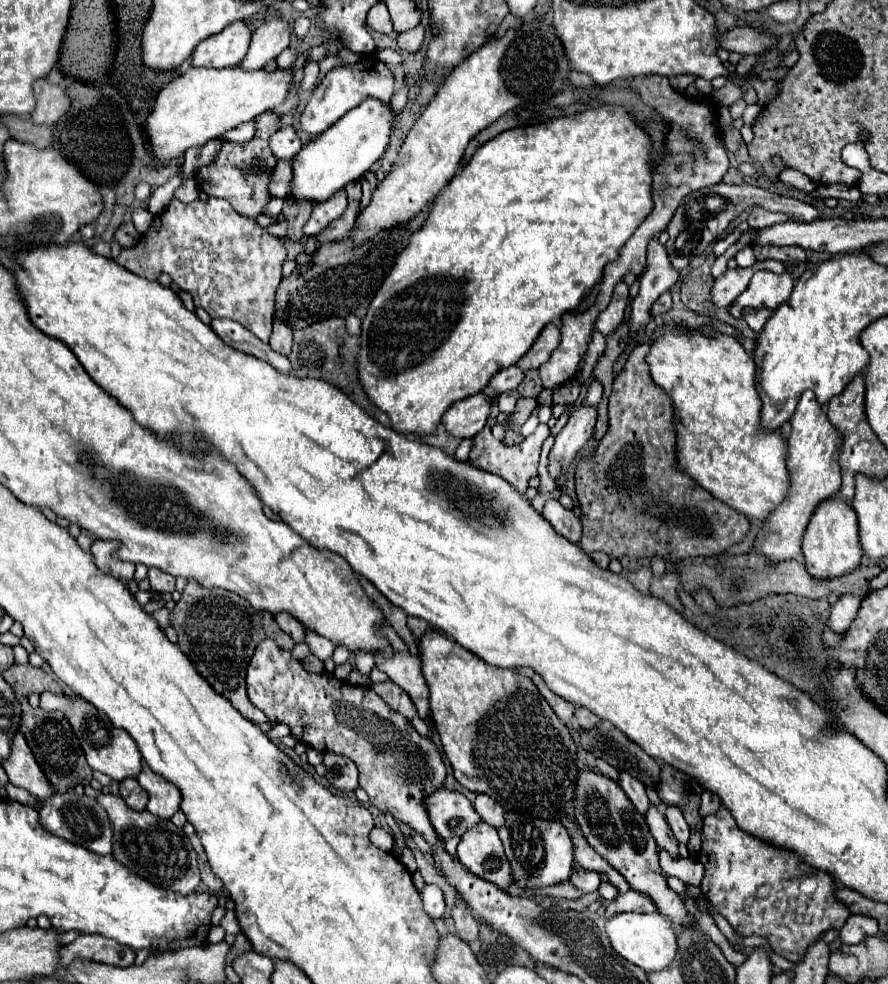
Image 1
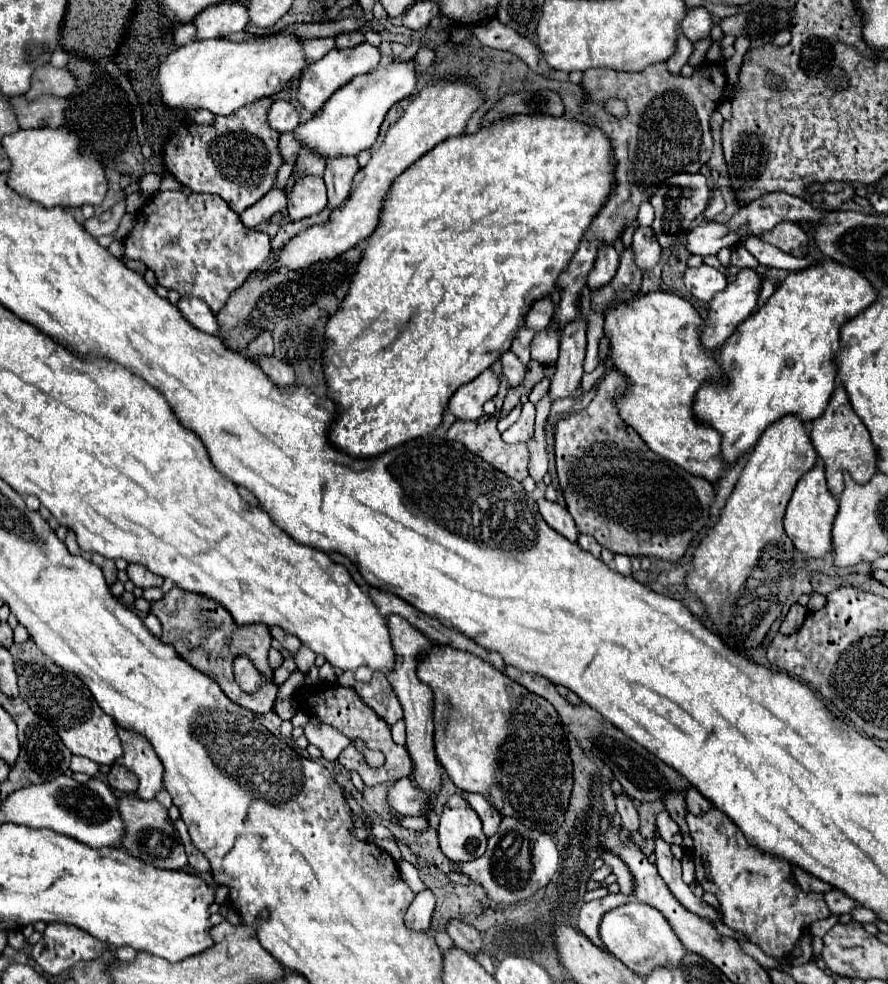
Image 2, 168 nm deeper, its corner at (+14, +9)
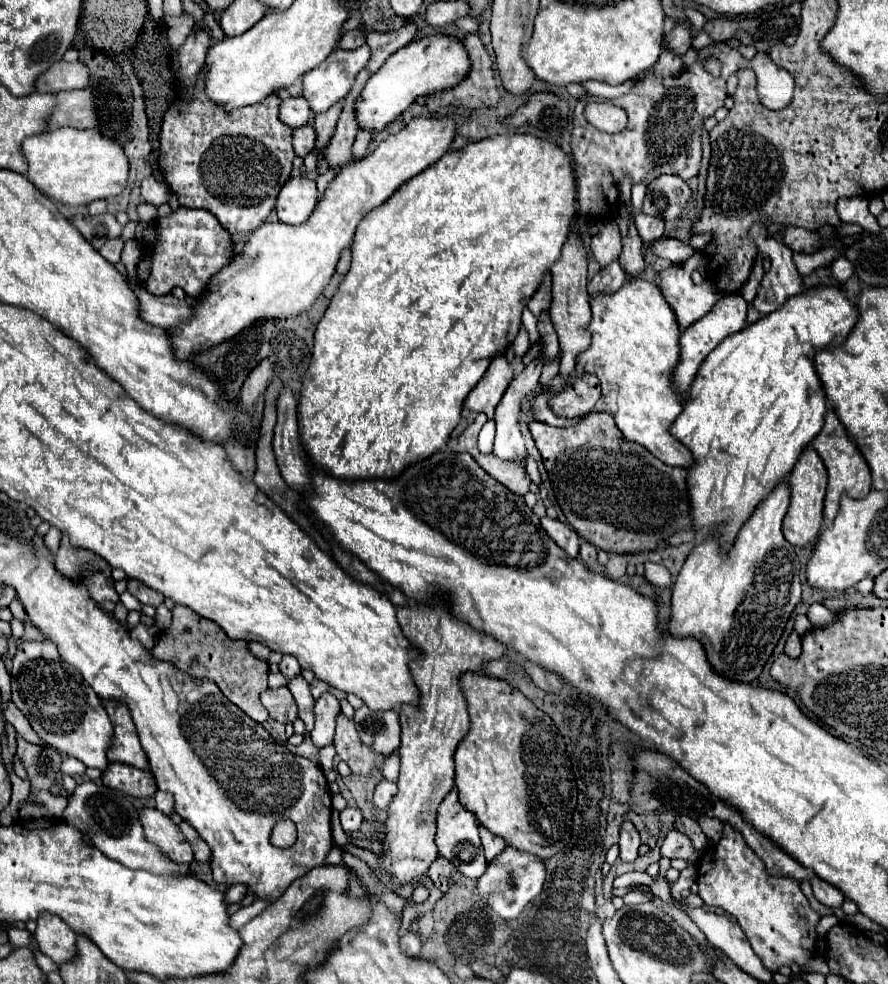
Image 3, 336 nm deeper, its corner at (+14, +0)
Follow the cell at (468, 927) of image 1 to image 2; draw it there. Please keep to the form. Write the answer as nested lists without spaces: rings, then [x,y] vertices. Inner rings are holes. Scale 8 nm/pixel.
[[[450,921],[446,931],[448,931],[448,935],[452,937],[452,941],[456,943],[456,947],[464,949],[464,951],[470,953],[470,955],[476,955],[476,953],[480,953],[480,951],[484,949],[482,939],[480,939],[480,933],[478,933],[474,927],[466,925],[466,923]]]

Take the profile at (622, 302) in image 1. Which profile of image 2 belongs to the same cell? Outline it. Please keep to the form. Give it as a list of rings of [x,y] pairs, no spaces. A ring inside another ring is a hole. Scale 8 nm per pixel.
[[[600,243],[598,245],[598,259],[594,261],[594,267],[588,275],[588,287],[596,289],[596,287],[610,283],[610,279],[614,277],[616,269],[618,269],[618,259],[620,257],[618,257],[614,245]]]

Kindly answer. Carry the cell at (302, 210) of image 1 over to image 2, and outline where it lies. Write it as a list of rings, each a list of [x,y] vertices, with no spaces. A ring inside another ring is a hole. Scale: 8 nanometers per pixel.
[[[302,147],[298,159],[296,159],[296,179],[300,175],[308,175],[308,173],[320,173],[324,171],[324,159],[318,159],[318,155],[314,155],[314,151],[306,151],[306,147]]]

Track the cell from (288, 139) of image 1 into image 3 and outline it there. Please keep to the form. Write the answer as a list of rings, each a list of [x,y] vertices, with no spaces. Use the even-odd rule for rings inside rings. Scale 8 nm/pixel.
[[[288,98],[280,104],[278,118],[280,118],[280,122],[284,122],[292,130],[296,130],[296,128],[302,128],[308,124],[310,108],[304,98]]]

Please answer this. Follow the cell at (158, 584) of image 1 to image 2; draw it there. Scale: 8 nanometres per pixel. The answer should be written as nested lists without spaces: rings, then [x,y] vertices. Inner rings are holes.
[[[128,565],[126,573],[128,573],[130,581],[132,581],[136,587],[142,587],[142,589],[162,587],[162,583],[164,583],[164,579],[162,579],[162,577],[158,577],[158,575],[154,575],[154,573],[150,573],[150,571],[148,571],[146,567],[142,567],[142,565]]]

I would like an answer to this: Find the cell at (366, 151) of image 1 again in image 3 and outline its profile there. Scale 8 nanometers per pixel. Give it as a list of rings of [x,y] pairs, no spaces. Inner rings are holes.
[[[438,34],[410,42],[406,48],[394,52],[378,70],[378,74],[370,76],[362,94],[356,98],[354,114],[358,128],[362,132],[370,132],[372,136],[380,134],[386,124],[390,124],[398,114],[402,114],[418,96],[434,94],[458,84],[458,80],[466,76],[468,68],[470,60],[466,56],[466,50],[462,48],[462,42],[456,38]]]

